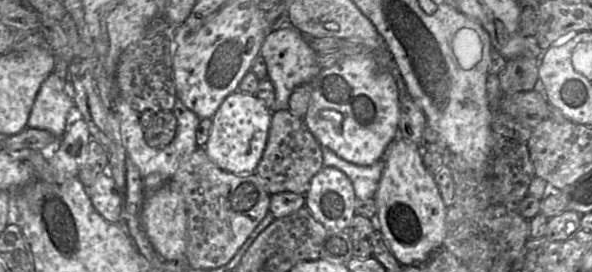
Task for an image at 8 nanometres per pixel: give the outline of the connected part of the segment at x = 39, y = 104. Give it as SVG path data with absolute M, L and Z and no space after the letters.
M52 72L41 84L31 108L27 127L42 129L61 138L66 132L66 119L73 107L71 85Z

